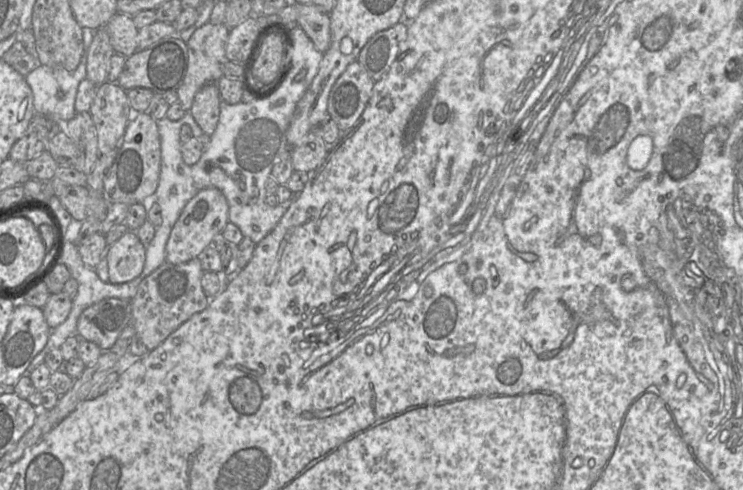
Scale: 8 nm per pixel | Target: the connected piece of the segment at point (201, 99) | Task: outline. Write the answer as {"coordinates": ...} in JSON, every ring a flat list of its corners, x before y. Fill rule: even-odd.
{"coordinates":[[216,83,207,84,194,96,190,114,209,136,216,130,220,115,221,96]]}

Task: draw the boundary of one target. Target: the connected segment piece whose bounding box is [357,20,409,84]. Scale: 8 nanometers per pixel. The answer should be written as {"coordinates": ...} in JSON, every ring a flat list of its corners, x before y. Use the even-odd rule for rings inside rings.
{"coordinates":[[403,20,376,33,361,49,357,61,375,84,384,78,396,60,401,45,407,37,408,24]]}

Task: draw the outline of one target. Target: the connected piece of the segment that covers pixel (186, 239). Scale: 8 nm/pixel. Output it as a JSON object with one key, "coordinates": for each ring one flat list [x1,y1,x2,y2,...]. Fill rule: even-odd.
{"coordinates":[[217,188,199,191,185,205,171,230,166,244,165,262,181,264,197,258,209,247,213,237,222,233,228,222,228,202,223,193]]}

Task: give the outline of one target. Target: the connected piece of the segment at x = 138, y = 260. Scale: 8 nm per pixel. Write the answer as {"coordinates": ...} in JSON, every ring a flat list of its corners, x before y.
{"coordinates":[[128,230,106,248,109,282,132,281,143,271,145,258,146,246,139,240,136,231]]}

